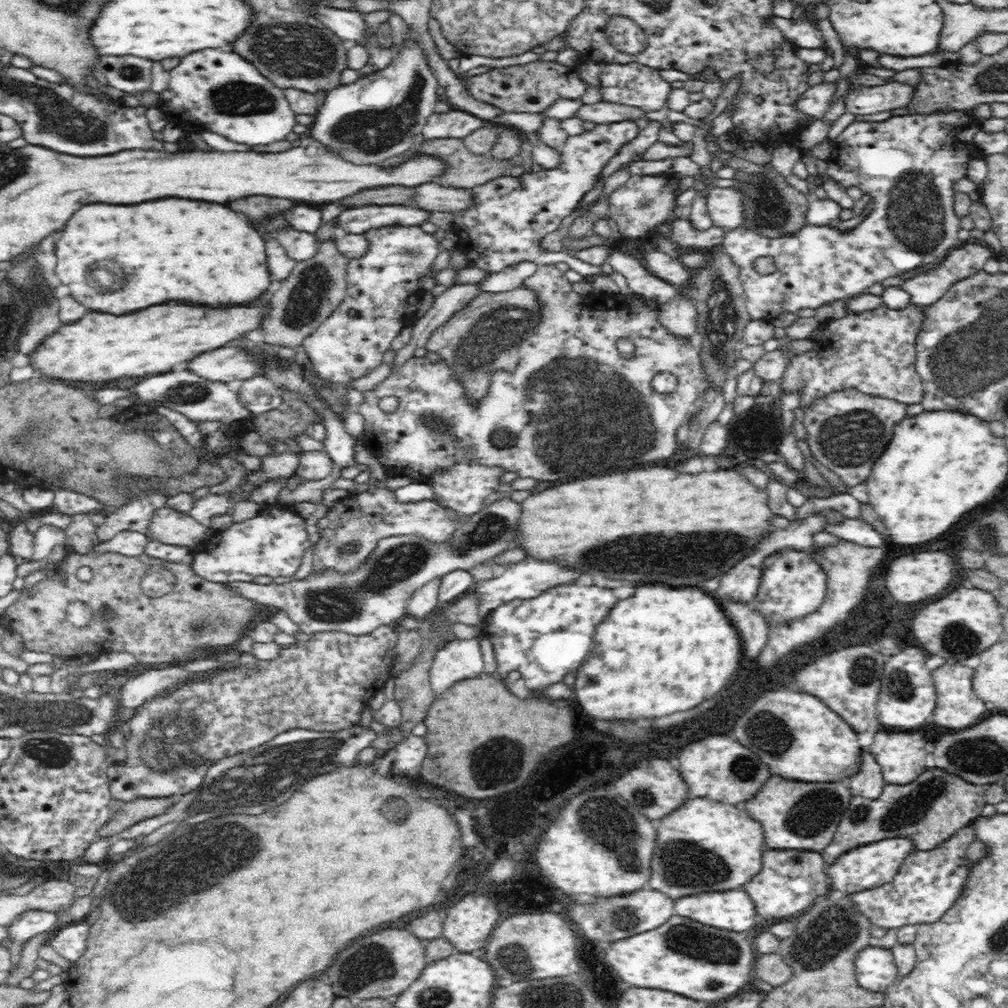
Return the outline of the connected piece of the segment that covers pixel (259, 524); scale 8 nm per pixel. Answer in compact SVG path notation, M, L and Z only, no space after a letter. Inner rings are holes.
M282 507L282 512L268 516L256 516L244 522L234 523L228 531L214 534L205 545L192 553L191 569L204 580L217 583L254 582L258 576L284 576L295 574L310 538L306 522L293 510Z

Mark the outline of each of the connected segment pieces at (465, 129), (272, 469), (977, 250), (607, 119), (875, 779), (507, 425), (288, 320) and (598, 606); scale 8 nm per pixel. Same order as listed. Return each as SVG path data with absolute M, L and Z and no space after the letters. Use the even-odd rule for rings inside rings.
M460 109L445 113L432 113L422 129L422 138L436 139L463 139L470 132L484 126L484 119Z
M286 451L282 454L270 454L262 458L264 468L260 472L250 471L245 477L247 480L243 484L243 488L250 493L256 485L259 485L262 481L278 478L278 477L290 477L297 469L300 452Z
M971 240L954 250L946 259L938 263L936 268L922 272L908 280L903 279L897 287L910 293L911 303L930 306L941 296L944 296L951 286L964 280L964 278L970 278L970 276L978 274L980 270L983 270L986 260L995 256L997 255L986 244Z
M598 101L593 104L584 104L576 117L595 124L612 124L614 122L624 122L626 120L640 120L646 118L646 111L638 106L623 105L610 101Z
M867 749L863 752L860 772L845 779L844 782L853 796L867 800L879 800L887 784L882 774L882 767Z
M538 265L536 272L522 285L538 292L542 304L538 326L520 344L514 372L502 368L486 372L489 390L482 398L472 401L468 397L460 375L450 369L446 359L432 362L427 357L416 356L406 359L375 389L363 392L364 401L352 411L364 415L366 432L363 444L387 470L387 476L422 479L446 465L476 459L484 465L504 467L522 478L564 482L604 476L616 468L648 466L648 462L660 462L660 458L672 454L677 430L688 418L688 412L705 382L696 340L680 340L666 332L660 324L656 304L636 305L634 309L622 293L612 296L594 292L584 296L573 291L572 283L556 265ZM620 338L628 338L634 344L632 358L624 358L618 352L616 342ZM662 372L670 372L678 378L673 392L660 393L652 387L652 378ZM385 396L398 399L396 410L384 412L379 407L379 400ZM424 413L438 415L450 423L451 437L448 433L429 430L421 420Z
M336 239L321 243L314 258L298 262L290 276L270 291L271 314L262 324L264 342L290 348L302 344L302 340L327 320L346 296L346 268L349 262L350 259L340 253Z
M581 584L558 585L546 590L536 598L513 598L496 607L488 616L481 628L483 636L490 638L494 644L498 661L496 675L506 676L510 672L520 672L528 688L544 688L562 682L567 674L574 674L590 656L592 638L600 620L610 614L610 608L616 604L616 594L609 586L583 586Z

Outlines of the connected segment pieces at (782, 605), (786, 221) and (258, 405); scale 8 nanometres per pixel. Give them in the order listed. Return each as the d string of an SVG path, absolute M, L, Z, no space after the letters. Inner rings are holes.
M808 550L774 551L761 562L759 585L751 608L774 628L802 620L824 604L828 592L828 575Z
M773 167L768 170L768 173L762 174L746 174L744 171L736 171L734 180L740 183L736 186L736 190L740 190L748 196L742 226L763 234L767 238L780 238L796 234L804 226L809 225L807 222L809 210L807 196L790 186Z
M257 376L236 384L243 405L257 415L275 409L281 403L279 387L266 376Z

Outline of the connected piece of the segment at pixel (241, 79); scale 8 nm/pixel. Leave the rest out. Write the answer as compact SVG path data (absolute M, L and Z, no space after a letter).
M208 48L208 50L198 50L194 54L188 54L180 60L180 64L170 72L172 74L172 82L170 86L166 88L164 92L160 92L161 104L159 106L160 112L166 115L168 118L182 118L182 120L188 120L188 122L202 122L206 124L208 128L202 128L202 130L210 130L210 132L218 132L222 136L226 136L228 140L232 142L238 142L238 144L250 144L250 146L260 146L260 144L270 144L270 142L278 142L278 140L284 140L290 132L294 132L294 126L298 124L296 122L296 111L292 110L291 102L287 99L287 94L284 94L283 89L278 88L271 80L268 80L262 73L247 60L242 60L238 54L230 54L230 52L222 52L218 48Z

